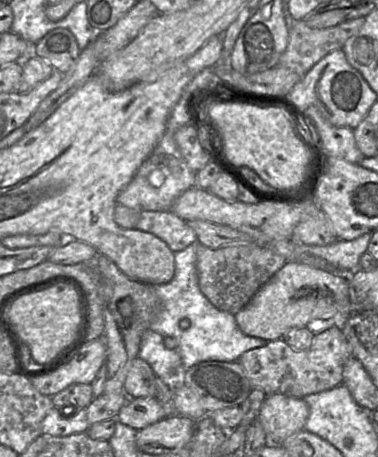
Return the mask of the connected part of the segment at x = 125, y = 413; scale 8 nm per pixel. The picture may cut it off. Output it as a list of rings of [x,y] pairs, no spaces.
[[[155,397],[133,398],[120,410],[117,420],[140,431],[166,418],[163,406]]]

